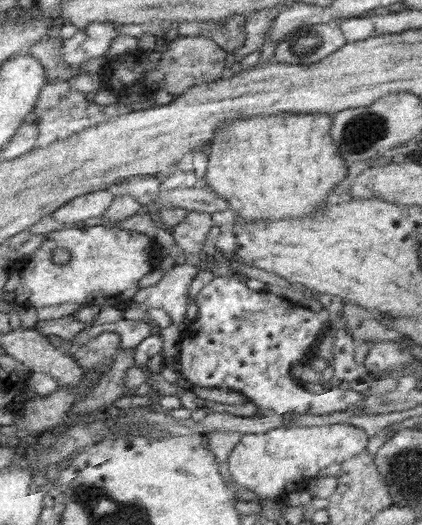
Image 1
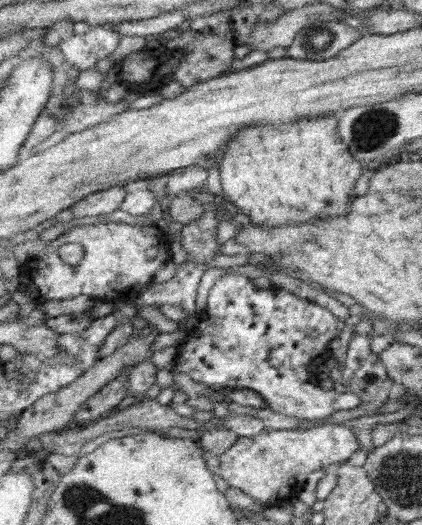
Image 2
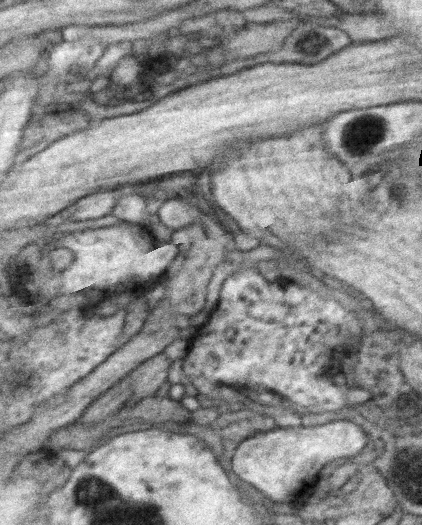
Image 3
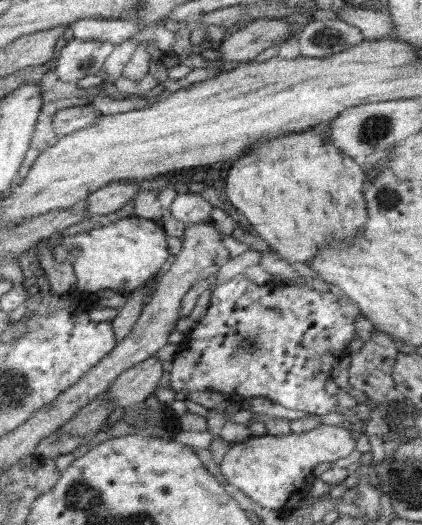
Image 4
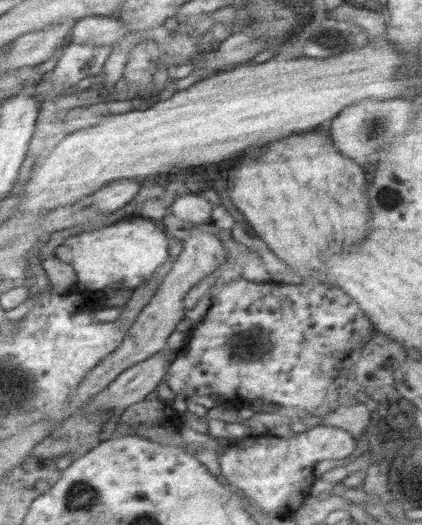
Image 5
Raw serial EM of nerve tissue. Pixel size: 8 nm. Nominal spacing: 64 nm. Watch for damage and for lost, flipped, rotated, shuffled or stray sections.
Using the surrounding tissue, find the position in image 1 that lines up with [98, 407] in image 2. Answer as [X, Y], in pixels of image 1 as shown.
[88, 410]

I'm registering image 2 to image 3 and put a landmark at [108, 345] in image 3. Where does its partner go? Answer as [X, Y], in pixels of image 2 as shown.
[97, 350]

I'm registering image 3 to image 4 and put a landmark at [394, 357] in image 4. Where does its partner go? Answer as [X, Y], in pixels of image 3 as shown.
[405, 352]

